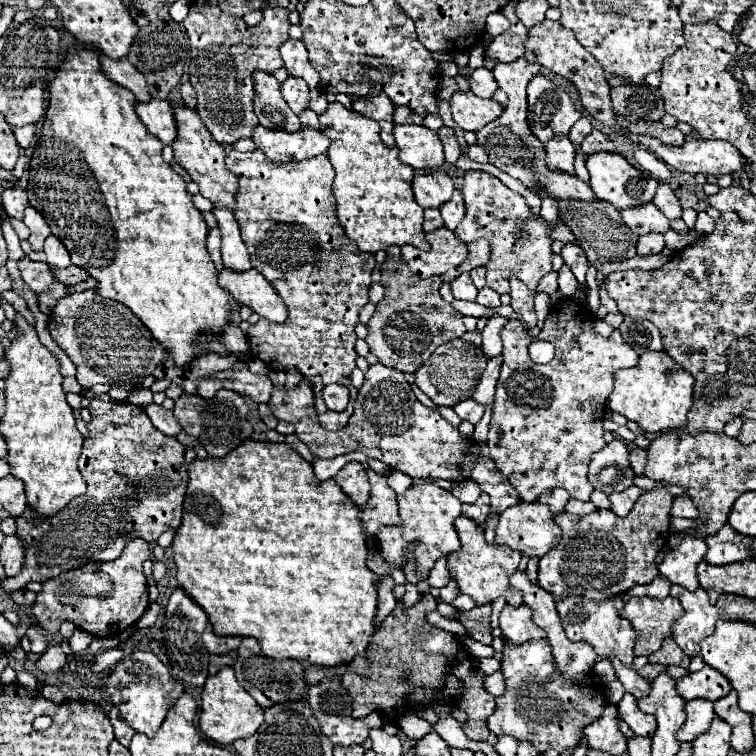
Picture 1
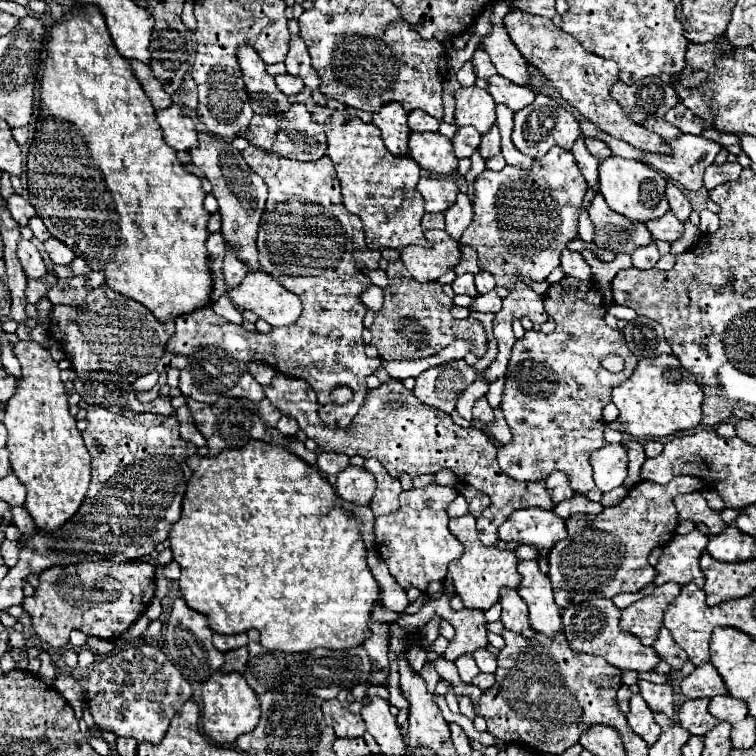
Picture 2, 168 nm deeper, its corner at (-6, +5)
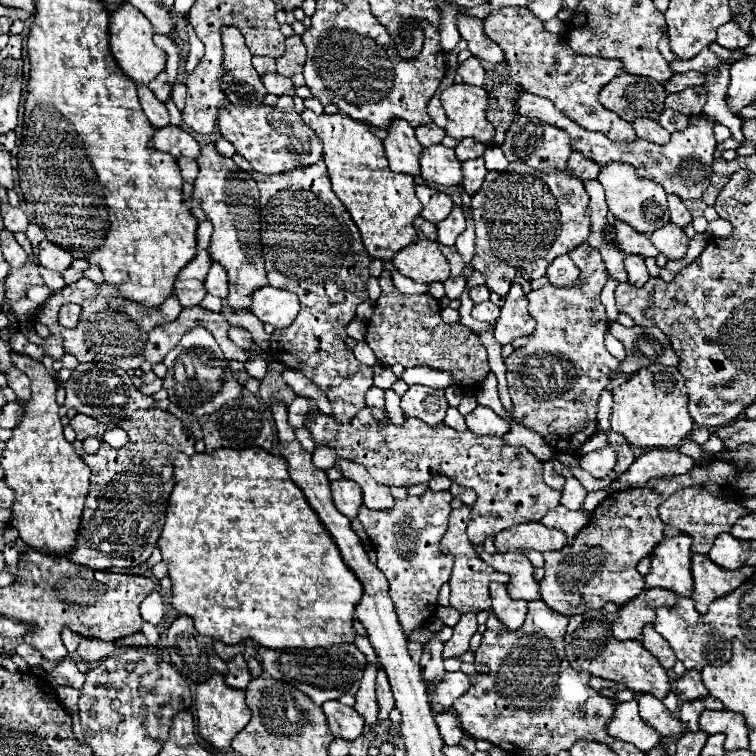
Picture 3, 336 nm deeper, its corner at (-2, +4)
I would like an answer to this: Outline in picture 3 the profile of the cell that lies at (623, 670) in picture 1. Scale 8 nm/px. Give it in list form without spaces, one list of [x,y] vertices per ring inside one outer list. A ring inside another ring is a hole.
[[[648,692],[640,694],[638,704],[640,704],[640,714],[644,722],[648,722],[654,730],[658,730],[658,734],[674,736],[674,734],[686,732],[686,728],[682,728],[682,722],[662,704],[662,700],[654,698],[652,694]]]

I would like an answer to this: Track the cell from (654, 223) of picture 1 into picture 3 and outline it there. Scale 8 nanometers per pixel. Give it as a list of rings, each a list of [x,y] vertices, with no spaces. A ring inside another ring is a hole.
[[[672,222],[664,224],[662,228],[654,230],[648,234],[648,238],[652,240],[652,244],[664,254],[668,256],[668,260],[674,258],[682,258],[686,254],[686,246],[688,246],[688,236],[684,234],[684,230]]]

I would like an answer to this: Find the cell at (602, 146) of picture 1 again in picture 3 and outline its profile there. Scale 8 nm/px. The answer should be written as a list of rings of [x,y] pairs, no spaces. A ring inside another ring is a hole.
[[[572,152],[570,154],[570,160],[568,160],[568,168],[580,176],[580,180],[590,180],[590,178],[596,178],[598,172],[600,172],[600,164],[586,158],[582,152]]]

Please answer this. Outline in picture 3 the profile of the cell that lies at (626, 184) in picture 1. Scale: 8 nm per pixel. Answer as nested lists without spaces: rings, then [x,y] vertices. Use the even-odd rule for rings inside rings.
[[[620,162],[606,164],[598,174],[598,182],[606,190],[606,202],[608,202],[610,212],[616,218],[624,220],[626,224],[630,224],[636,232],[646,232],[646,234],[654,232],[654,228],[660,228],[662,224],[670,220],[666,192],[662,190],[662,186],[656,184],[654,180],[638,176],[632,164],[620,164]]]

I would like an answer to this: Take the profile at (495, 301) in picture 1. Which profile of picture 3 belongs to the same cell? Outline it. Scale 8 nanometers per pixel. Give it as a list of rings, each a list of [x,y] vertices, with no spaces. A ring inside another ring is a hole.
[[[486,300],[486,302],[474,306],[472,316],[476,316],[476,320],[482,320],[482,322],[496,322],[496,318],[500,316],[500,308],[494,302]]]

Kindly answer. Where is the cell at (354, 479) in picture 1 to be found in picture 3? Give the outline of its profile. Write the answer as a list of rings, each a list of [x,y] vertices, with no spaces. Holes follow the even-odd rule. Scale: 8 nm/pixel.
[[[340,478],[340,480],[330,482],[330,490],[332,490],[332,498],[334,498],[336,508],[344,516],[354,520],[358,516],[360,506],[362,506],[362,490],[358,488],[358,484],[354,484],[352,480]]]

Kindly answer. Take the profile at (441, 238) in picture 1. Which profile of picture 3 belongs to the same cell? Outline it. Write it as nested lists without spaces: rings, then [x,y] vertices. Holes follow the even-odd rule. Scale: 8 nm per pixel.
[[[418,232],[418,242],[402,248],[392,258],[396,270],[414,282],[444,282],[450,278],[450,264],[440,252],[440,244]]]

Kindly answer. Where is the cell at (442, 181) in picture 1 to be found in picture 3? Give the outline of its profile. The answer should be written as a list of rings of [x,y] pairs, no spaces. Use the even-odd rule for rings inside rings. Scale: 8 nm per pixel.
[[[424,184],[416,186],[416,196],[420,198],[420,202],[424,206],[422,212],[420,212],[420,216],[424,220],[428,220],[428,222],[434,222],[434,224],[438,224],[440,220],[444,220],[450,214],[452,206],[454,206],[454,202],[450,200],[448,194],[440,192],[436,188],[424,186]]]

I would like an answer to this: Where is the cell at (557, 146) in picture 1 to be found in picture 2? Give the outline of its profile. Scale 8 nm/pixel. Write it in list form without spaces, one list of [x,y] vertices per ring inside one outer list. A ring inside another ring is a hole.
[[[552,147],[542,159],[534,159],[530,171],[510,165],[498,173],[484,169],[474,181],[474,221],[464,231],[460,241],[478,253],[480,269],[492,273],[498,287],[510,291],[516,281],[524,281],[528,285],[544,281],[550,271],[560,265],[560,251],[566,249],[568,241],[578,237],[578,215],[586,189],[586,179],[582,177],[574,155],[562,147]]]

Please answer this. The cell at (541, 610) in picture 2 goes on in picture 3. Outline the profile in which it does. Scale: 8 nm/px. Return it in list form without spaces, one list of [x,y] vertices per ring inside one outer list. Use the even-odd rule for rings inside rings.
[[[482,546],[476,548],[476,552],[490,562],[498,572],[510,574],[510,582],[506,584],[510,598],[514,600],[524,600],[524,602],[534,602],[540,600],[540,584],[534,578],[534,566],[532,562],[520,552],[506,552],[506,554],[488,554]]]

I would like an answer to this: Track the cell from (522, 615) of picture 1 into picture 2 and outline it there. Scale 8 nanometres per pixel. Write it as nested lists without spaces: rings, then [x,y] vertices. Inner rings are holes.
[[[502,589],[500,591],[500,605],[502,605],[502,625],[514,633],[524,637],[532,637],[534,629],[528,623],[528,607],[520,599],[516,589]]]

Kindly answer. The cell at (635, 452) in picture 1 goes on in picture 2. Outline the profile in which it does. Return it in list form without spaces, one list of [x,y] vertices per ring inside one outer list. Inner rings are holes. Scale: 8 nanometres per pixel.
[[[628,441],[626,451],[628,451],[628,477],[624,487],[630,489],[640,481],[640,467],[646,461],[646,455],[644,455],[644,447],[638,441]]]

